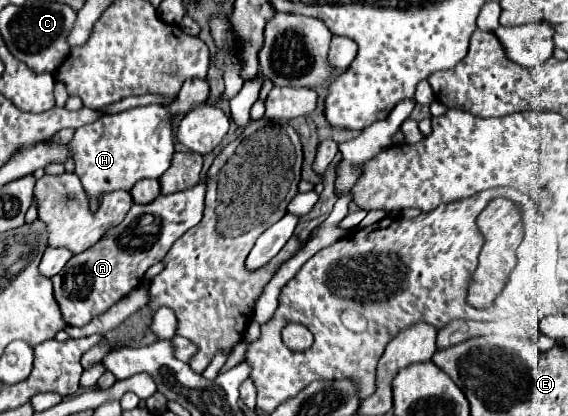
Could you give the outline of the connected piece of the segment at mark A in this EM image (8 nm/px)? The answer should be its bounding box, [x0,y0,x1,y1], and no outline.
[51,183,205,327]

